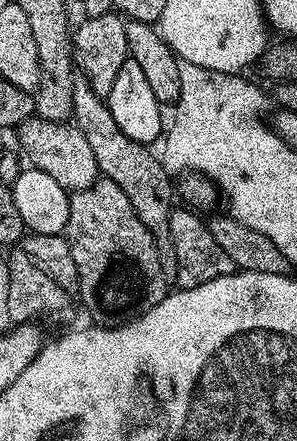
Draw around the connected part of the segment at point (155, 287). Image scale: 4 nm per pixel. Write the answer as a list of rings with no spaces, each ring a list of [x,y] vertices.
[[[98,180],[92,186],[72,191],[69,195],[69,215],[65,225],[64,237],[71,248],[71,256],[75,260],[79,295],[85,310],[98,326],[122,326],[143,312],[155,308],[159,300],[167,293],[167,280],[163,276],[163,268],[159,264],[159,248],[143,228],[143,220],[131,208],[131,200],[127,200],[123,188],[108,180]]]

